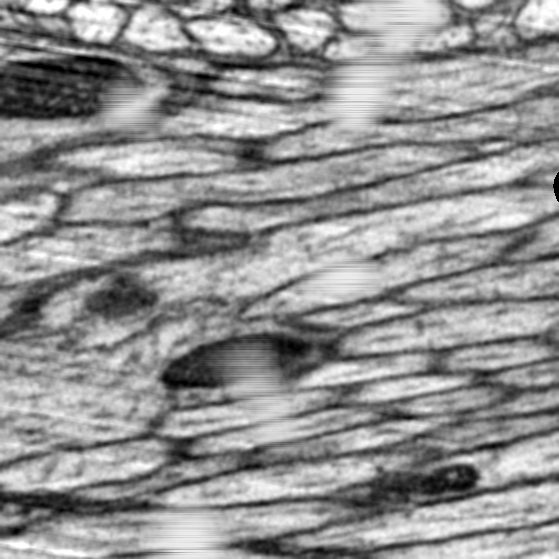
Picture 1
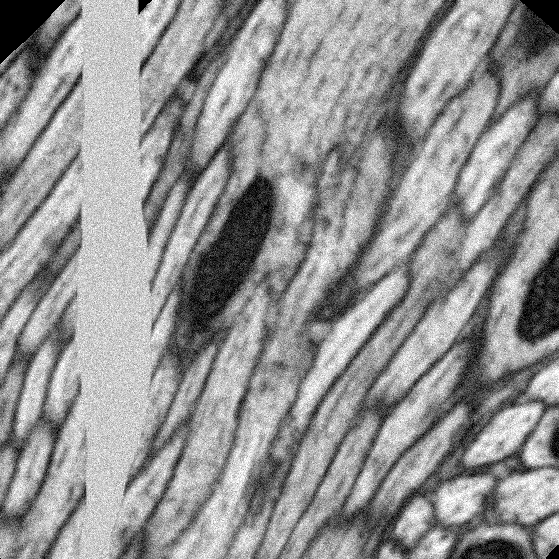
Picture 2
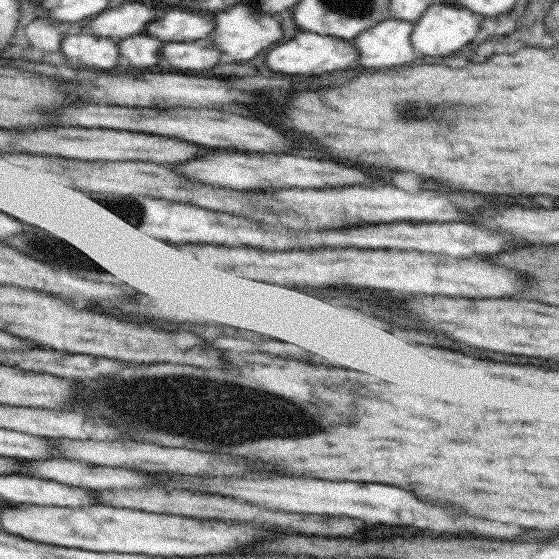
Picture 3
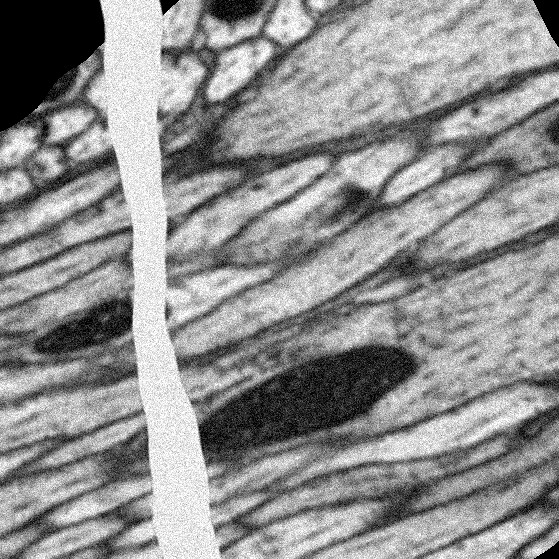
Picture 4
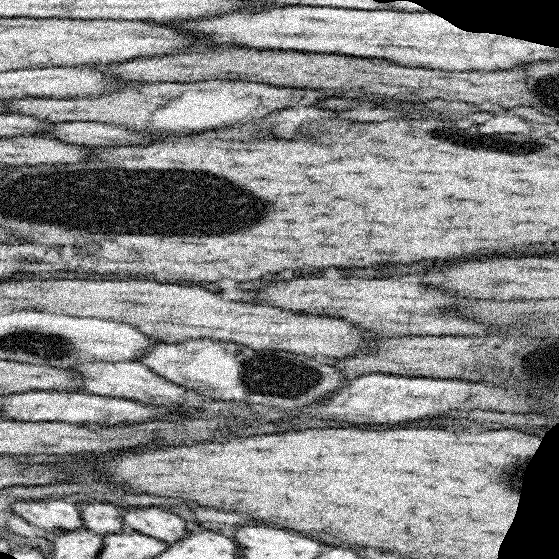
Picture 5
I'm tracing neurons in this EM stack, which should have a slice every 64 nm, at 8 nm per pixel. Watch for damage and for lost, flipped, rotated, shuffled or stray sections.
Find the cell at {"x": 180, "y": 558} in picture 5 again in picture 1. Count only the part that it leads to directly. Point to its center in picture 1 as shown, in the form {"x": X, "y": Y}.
{"x": 305, "y": 27}

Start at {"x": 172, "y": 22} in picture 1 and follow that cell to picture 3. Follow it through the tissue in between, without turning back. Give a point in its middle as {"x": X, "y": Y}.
{"x": 383, "y": 45}

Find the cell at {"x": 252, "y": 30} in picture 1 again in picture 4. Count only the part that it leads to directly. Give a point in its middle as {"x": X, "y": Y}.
{"x": 235, "y": 68}

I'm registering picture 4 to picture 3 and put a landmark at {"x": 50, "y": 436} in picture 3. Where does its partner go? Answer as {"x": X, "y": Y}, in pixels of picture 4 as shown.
{"x": 145, "y": 496}

